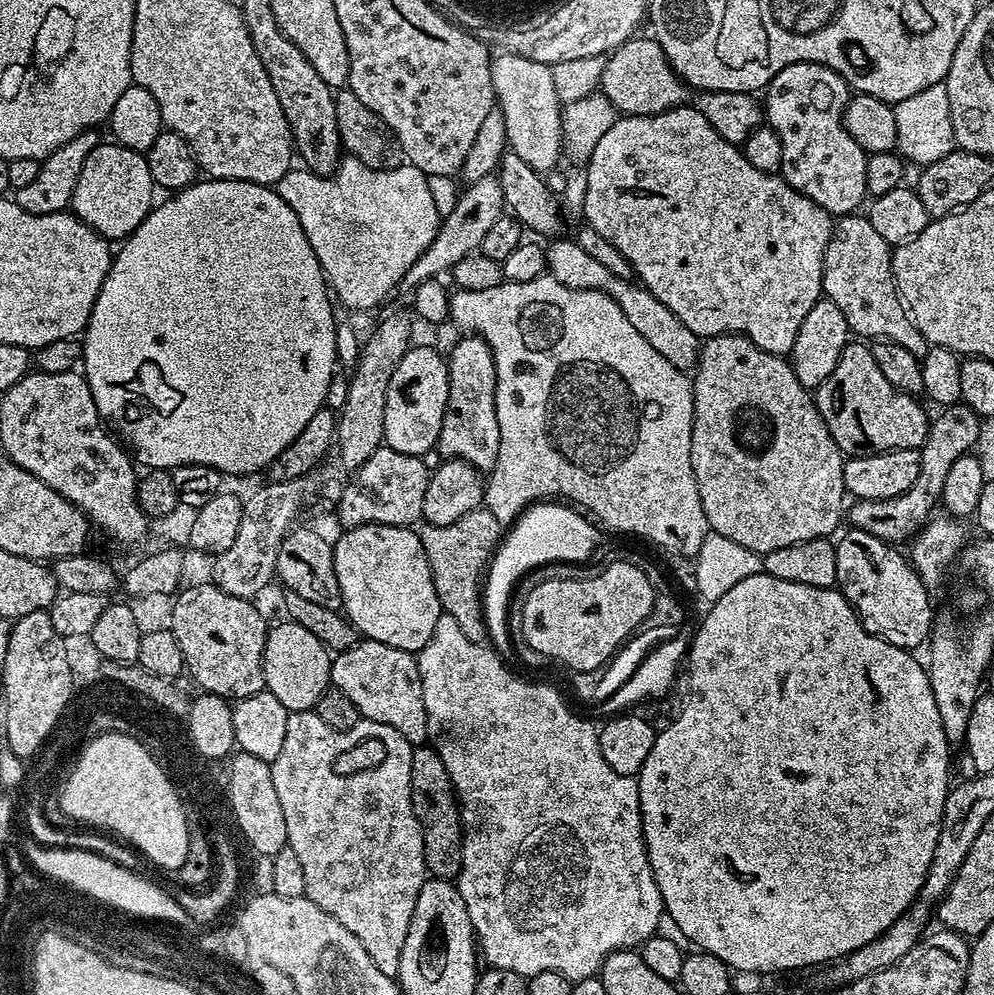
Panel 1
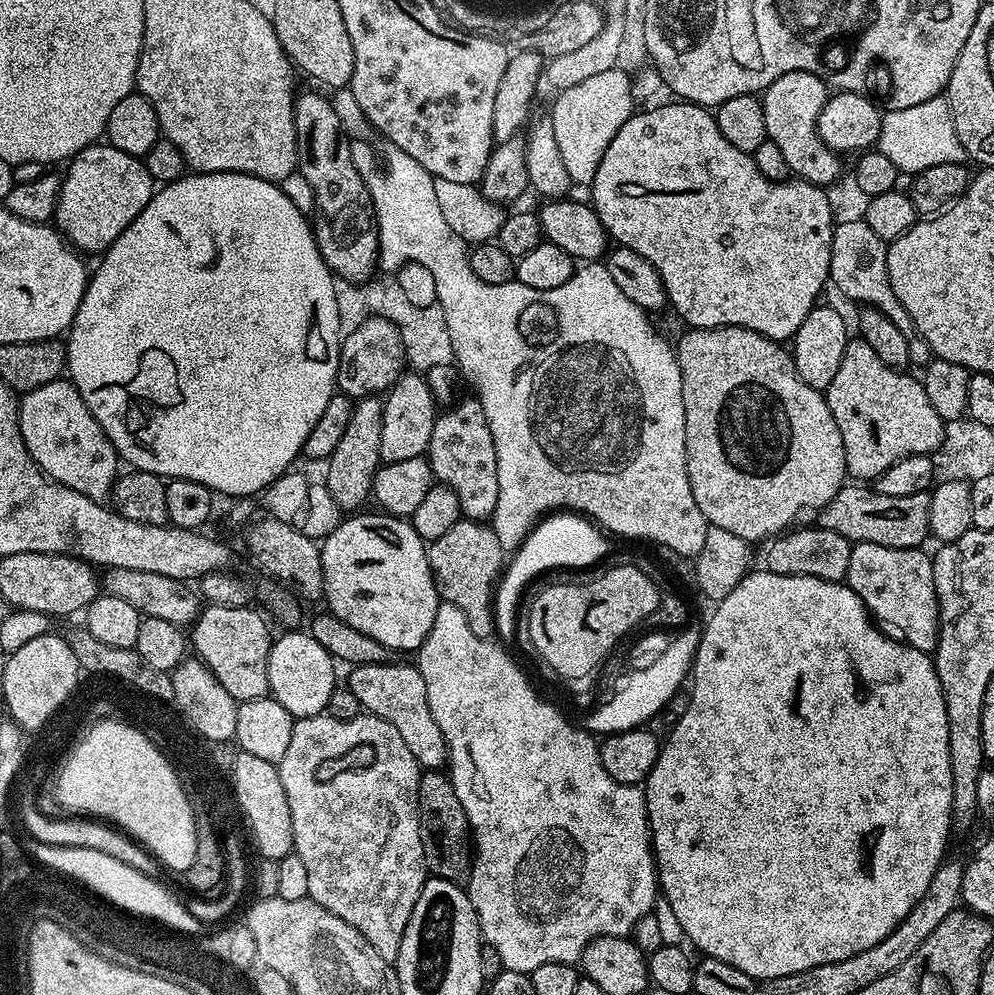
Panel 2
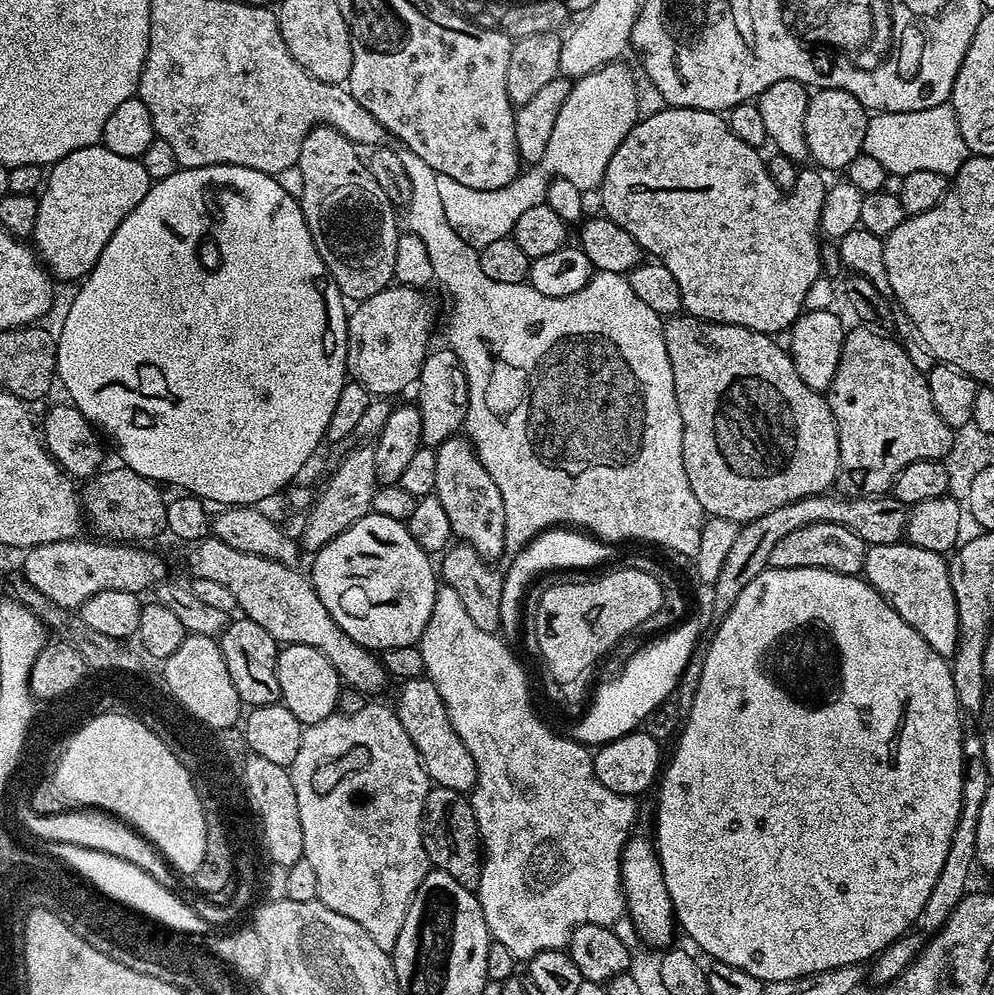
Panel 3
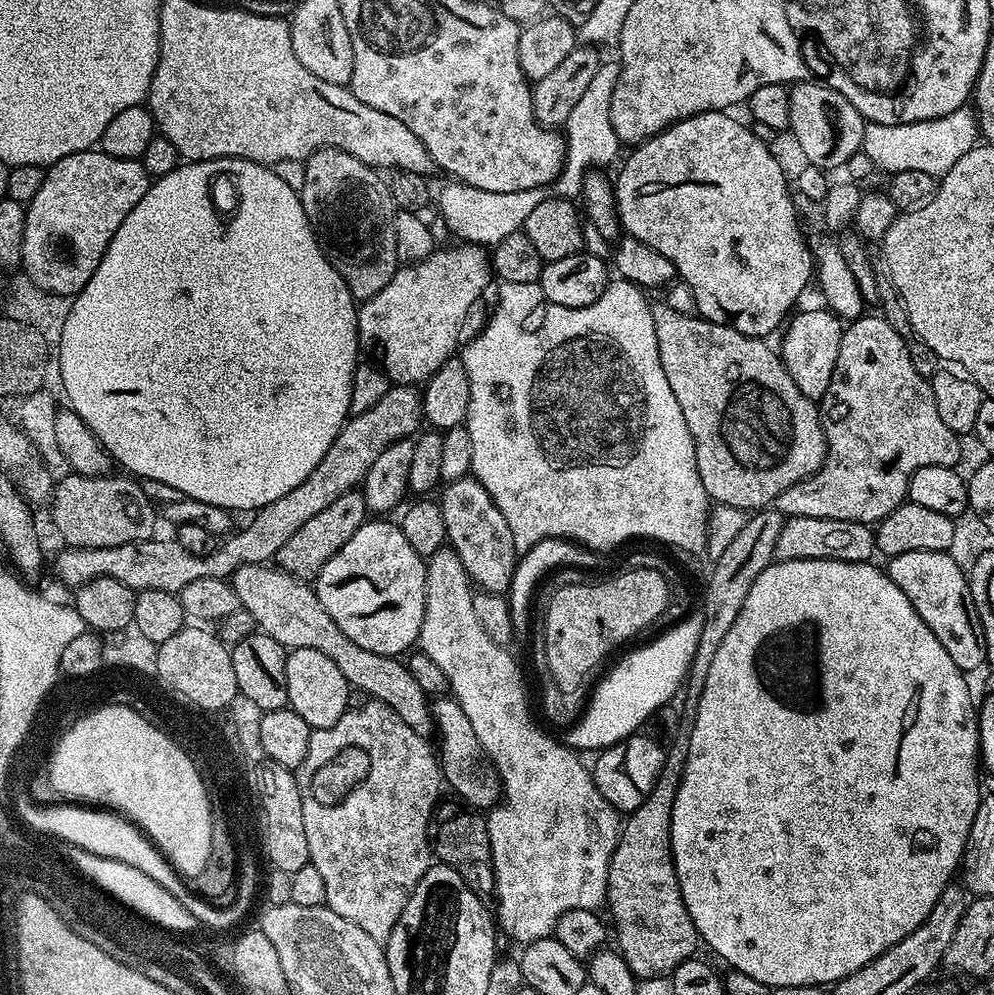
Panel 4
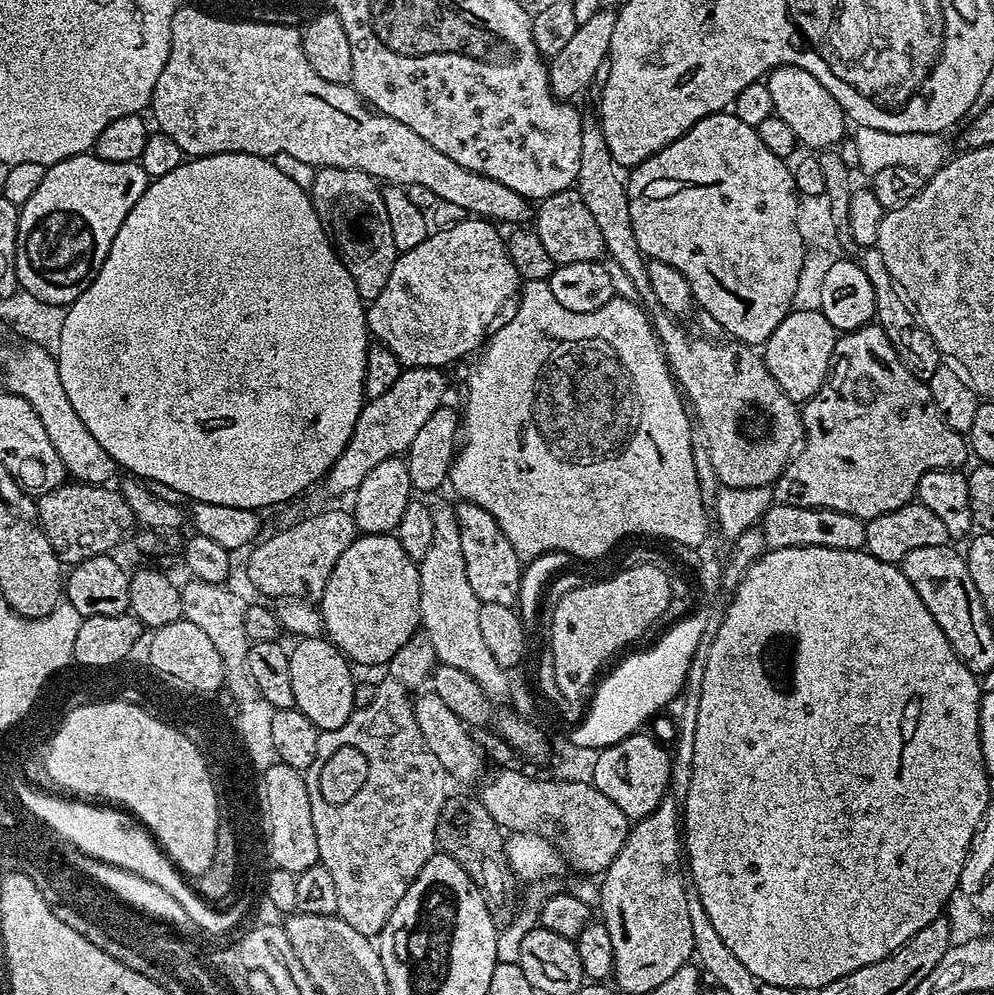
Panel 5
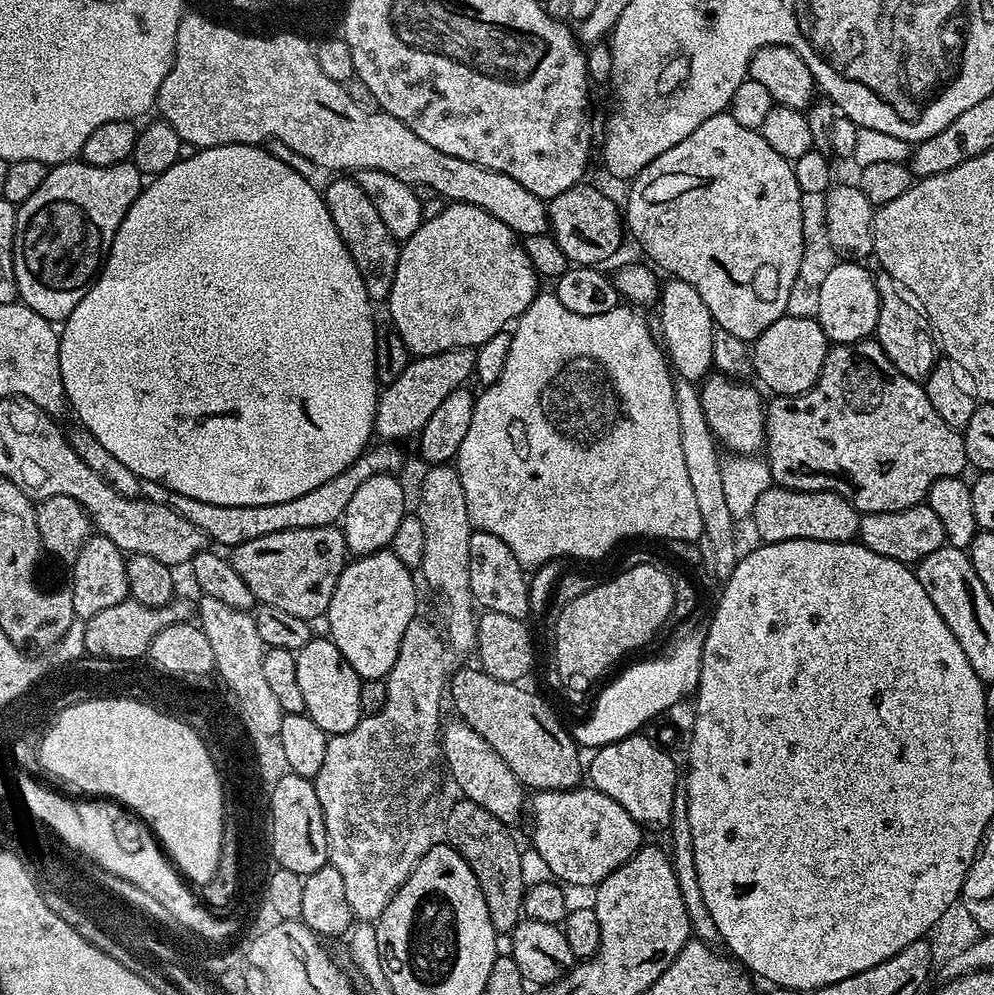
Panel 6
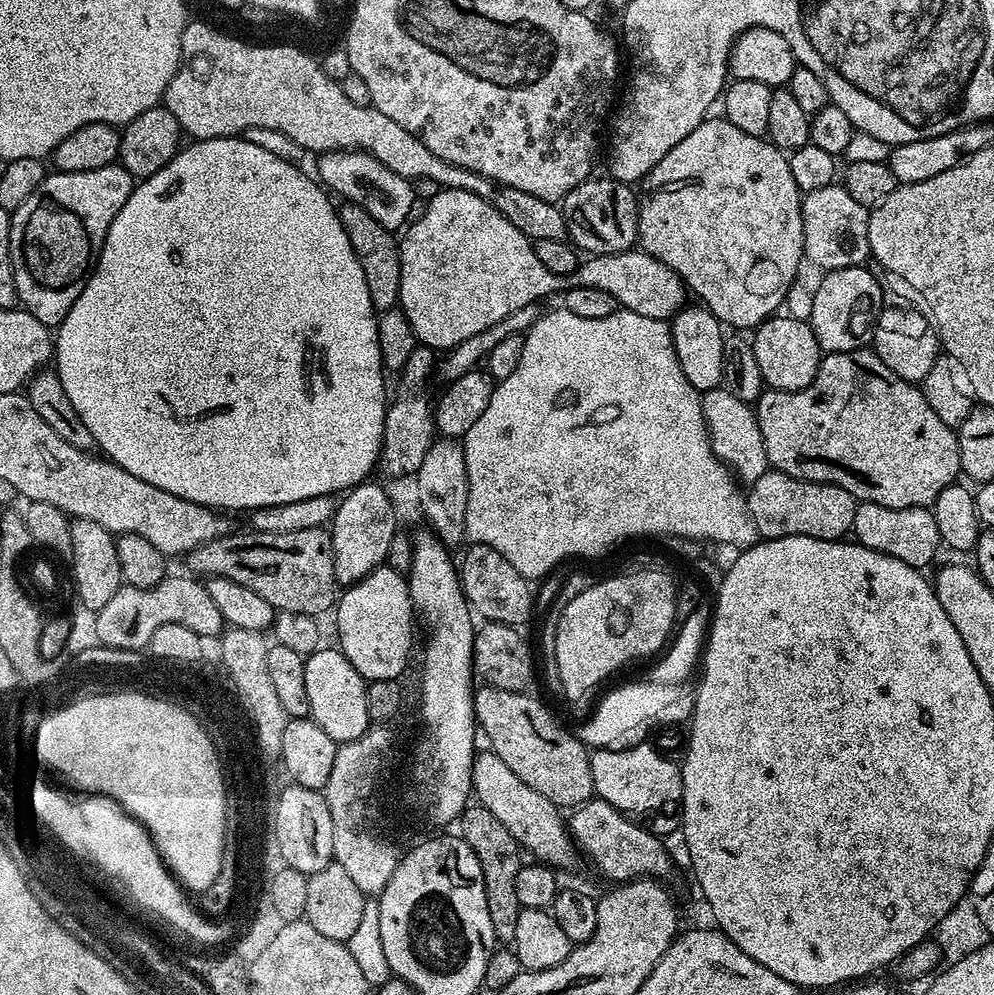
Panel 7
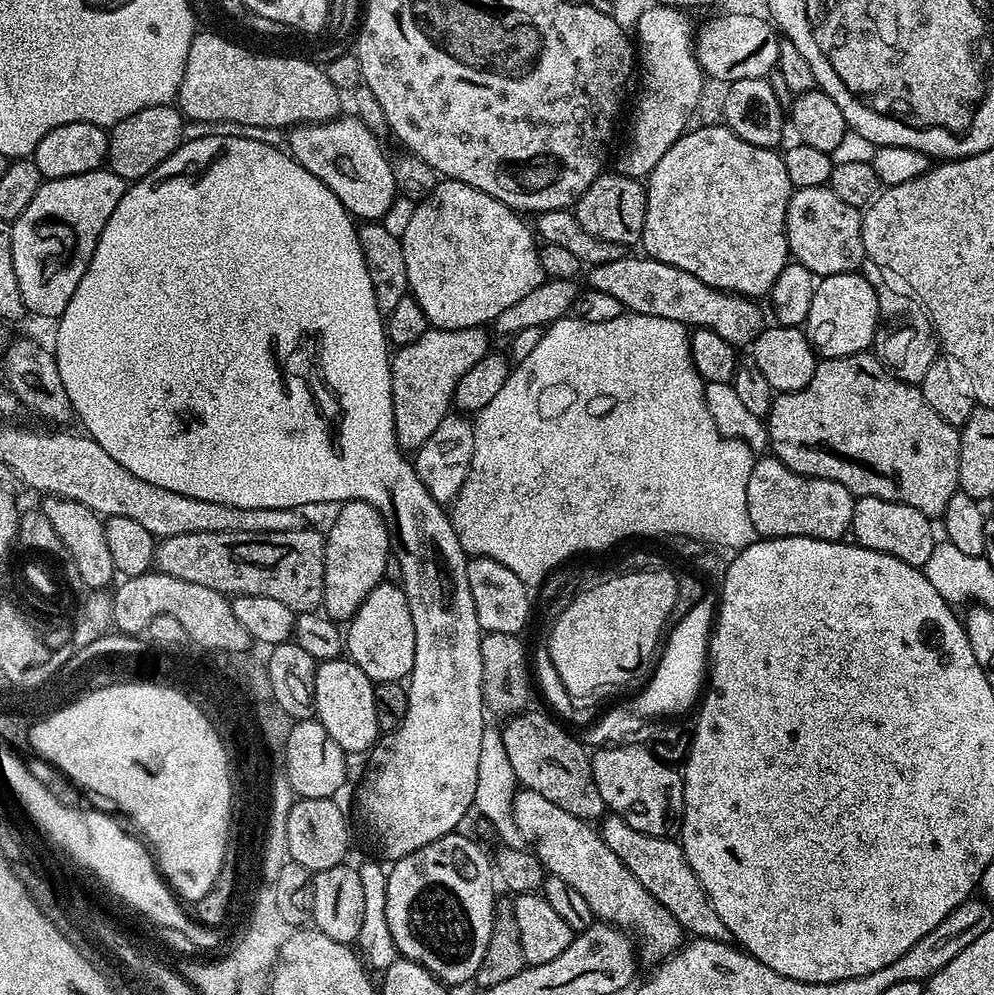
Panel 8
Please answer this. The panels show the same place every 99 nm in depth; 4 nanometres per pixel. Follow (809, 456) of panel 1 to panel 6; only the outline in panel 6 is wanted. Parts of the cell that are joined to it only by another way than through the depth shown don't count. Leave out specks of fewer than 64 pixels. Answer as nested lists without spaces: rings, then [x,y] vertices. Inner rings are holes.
[[[712,374],[699,385],[702,410],[712,435],[732,454],[756,454],[765,447],[764,414],[765,401],[751,388],[751,383],[731,380],[729,376]]]

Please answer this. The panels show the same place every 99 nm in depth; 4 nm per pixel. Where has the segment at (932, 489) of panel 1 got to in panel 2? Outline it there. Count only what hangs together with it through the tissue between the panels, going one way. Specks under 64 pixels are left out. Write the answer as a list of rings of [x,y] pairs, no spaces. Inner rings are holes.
[[[860,482],[845,483],[843,488],[838,490],[838,494],[834,494],[834,498],[830,498],[830,502],[826,502],[824,508],[819,509],[818,520],[819,527],[826,530],[834,530],[834,534],[842,534],[842,538],[851,540],[853,544],[861,544],[862,542],[874,542],[874,546],[890,546],[891,548],[919,548],[925,542],[924,539],[929,539],[930,533],[928,527],[930,526],[930,502],[932,501],[931,495],[928,492],[919,492],[918,494],[905,494],[902,498],[890,498],[890,494],[882,494],[876,491],[875,487],[865,486]]]

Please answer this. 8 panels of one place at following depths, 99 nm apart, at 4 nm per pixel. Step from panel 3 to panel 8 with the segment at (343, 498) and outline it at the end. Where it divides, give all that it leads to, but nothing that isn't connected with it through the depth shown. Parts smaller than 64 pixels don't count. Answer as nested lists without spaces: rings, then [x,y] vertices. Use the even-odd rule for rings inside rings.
[[[311,526],[278,534],[174,534],[163,537],[157,543],[155,567],[170,574],[170,578],[182,578],[182,582],[198,582],[198,586],[218,590],[229,598],[242,594],[266,594],[266,598],[275,598],[285,606],[290,606],[294,613],[314,612],[324,603],[324,538],[323,531],[315,532]]]

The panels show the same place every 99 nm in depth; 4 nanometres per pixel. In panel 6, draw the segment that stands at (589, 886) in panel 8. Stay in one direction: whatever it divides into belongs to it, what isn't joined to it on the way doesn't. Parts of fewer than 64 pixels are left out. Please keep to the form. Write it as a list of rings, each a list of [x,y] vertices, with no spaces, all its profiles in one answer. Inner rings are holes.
[[[452,718],[449,724],[447,721],[443,725],[440,747],[447,775],[449,772],[453,782],[460,787],[459,795],[470,802],[478,802],[478,806],[490,810],[490,814],[494,814],[494,818],[503,824],[515,825],[520,811],[526,808],[526,789],[514,770],[502,762],[502,754],[498,754],[498,750],[494,750],[494,746],[490,746],[482,734],[475,732],[459,718]]]

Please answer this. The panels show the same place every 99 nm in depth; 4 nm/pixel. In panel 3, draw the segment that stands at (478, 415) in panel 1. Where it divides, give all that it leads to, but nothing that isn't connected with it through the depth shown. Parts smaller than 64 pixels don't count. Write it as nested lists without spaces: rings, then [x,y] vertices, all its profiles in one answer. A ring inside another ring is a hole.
[[[457,434],[442,442],[436,448],[438,458],[438,478],[434,495],[438,502],[442,502],[447,516],[450,518],[453,537],[457,541],[470,545],[484,560],[496,562],[499,556],[505,555],[504,543],[506,542],[506,506],[502,506],[502,494],[498,494],[498,485],[490,474],[486,474],[486,466],[478,458],[475,446],[467,435]]]

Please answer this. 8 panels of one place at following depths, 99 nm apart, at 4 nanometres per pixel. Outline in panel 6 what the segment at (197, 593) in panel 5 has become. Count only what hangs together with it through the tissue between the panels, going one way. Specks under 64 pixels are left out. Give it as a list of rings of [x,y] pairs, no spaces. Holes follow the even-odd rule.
[[[201,595],[199,599],[200,602],[198,600],[196,604],[197,623],[206,634],[206,639],[210,641],[210,647],[220,662],[220,668],[223,668],[222,673],[228,677],[241,723],[250,724],[249,728],[260,732],[274,730],[279,734],[284,713],[263,675],[262,658],[266,645],[259,637],[255,617],[249,612],[224,605],[218,598]]]

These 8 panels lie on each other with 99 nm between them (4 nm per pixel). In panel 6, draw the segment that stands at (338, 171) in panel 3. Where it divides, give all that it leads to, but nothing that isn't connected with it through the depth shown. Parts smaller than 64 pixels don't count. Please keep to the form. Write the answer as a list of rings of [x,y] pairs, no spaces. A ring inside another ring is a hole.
[[[355,178],[330,181],[328,185],[323,185],[322,195],[346,250],[350,250],[350,258],[354,258],[354,266],[358,266],[358,274],[362,274],[366,294],[374,302],[387,301],[394,286],[394,274],[398,270],[400,244],[392,237],[390,230],[386,230],[378,210],[374,210],[374,202],[366,198],[366,190],[362,190]]]

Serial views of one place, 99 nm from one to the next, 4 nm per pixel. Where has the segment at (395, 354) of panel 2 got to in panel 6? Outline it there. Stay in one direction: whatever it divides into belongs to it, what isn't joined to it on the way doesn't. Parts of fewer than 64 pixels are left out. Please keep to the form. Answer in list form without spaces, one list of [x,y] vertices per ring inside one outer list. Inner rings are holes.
[[[448,202],[445,203],[441,214],[420,224],[418,230],[414,230],[414,234],[410,234],[410,238],[400,244],[398,270],[394,274],[394,286],[390,290],[386,301],[386,307],[388,307],[386,316],[387,319],[392,321],[392,324],[398,330],[398,334],[402,334],[402,342],[406,342],[409,353],[413,357],[429,356],[430,354],[438,354],[455,348],[479,349],[480,344],[494,339],[508,323],[509,327],[513,322],[520,319],[521,314],[531,306],[538,294],[536,283],[538,283],[538,277],[534,266],[530,266],[530,258],[526,258],[526,250],[521,237],[512,232],[510,226],[506,226],[506,222],[498,222],[498,218],[494,218],[494,214],[486,214],[486,210],[478,210],[478,206]]]

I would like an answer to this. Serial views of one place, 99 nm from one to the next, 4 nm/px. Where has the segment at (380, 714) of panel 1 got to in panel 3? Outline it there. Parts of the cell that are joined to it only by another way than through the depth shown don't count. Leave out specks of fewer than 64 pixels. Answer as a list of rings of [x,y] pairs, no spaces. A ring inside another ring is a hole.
[[[419,676],[403,681],[399,688],[400,693],[396,696],[394,711],[398,722],[402,722],[402,730],[406,730],[406,734],[410,734],[410,742],[414,742],[420,760],[428,772],[429,781],[438,788],[454,790],[461,794],[471,793],[476,787],[476,763],[470,750],[466,750],[466,742],[458,738],[450,722],[446,702],[442,702],[438,686],[434,686],[432,680]]]

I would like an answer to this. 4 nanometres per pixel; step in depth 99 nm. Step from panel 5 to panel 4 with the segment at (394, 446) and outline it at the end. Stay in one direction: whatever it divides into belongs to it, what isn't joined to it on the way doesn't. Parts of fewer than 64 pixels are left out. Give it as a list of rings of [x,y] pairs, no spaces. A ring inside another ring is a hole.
[[[412,386],[389,387],[386,395],[371,410],[366,410],[366,414],[358,414],[344,421],[338,438],[334,438],[330,450],[326,450],[326,458],[322,458],[322,462],[318,462],[318,466],[310,470],[310,478],[306,478],[306,482],[294,486],[294,490],[278,498],[278,502],[270,502],[270,506],[256,509],[249,519],[253,520],[241,532],[233,531],[227,539],[217,543],[210,554],[194,554],[175,538],[135,540],[126,542],[126,546],[109,548],[65,547],[64,553],[56,560],[56,576],[62,583],[69,584],[69,589],[72,590],[94,578],[105,576],[118,578],[122,586],[131,588],[135,593],[166,590],[178,594],[190,582],[198,579],[227,581],[239,567],[251,564],[267,565],[298,531],[298,526],[303,526],[305,522],[310,522],[310,518],[314,518],[314,514],[326,510],[326,506],[330,506],[334,498],[363,485],[370,466],[374,466],[374,461],[378,459],[378,454],[382,454],[382,450],[386,450],[386,446],[394,442],[409,439],[421,424],[421,393]]]

